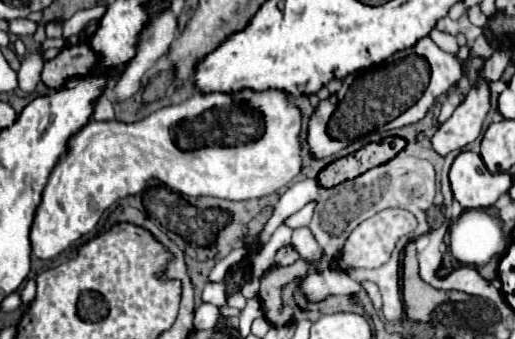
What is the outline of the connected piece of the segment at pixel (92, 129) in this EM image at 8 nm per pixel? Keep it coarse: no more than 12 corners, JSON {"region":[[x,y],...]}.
{"region":[[282,91],[90,121],[50,173],[38,259],[158,179],[272,195],[300,173]]}

